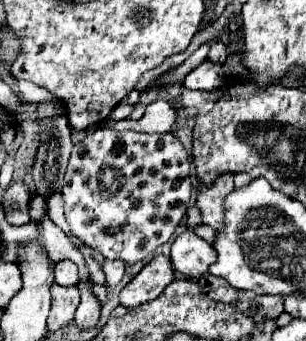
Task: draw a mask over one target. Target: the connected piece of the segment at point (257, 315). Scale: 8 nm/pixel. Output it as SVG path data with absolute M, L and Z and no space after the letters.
M243 291L243 299L237 301L233 307L237 307L237 311L243 311L249 317L253 317L255 323L261 323L267 319L277 319L283 313L283 297L255 295L255 293Z

